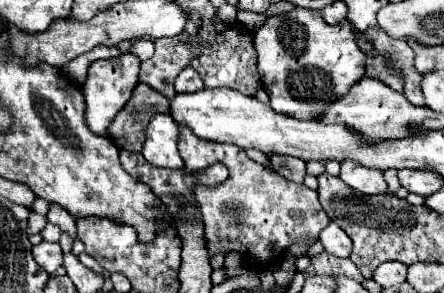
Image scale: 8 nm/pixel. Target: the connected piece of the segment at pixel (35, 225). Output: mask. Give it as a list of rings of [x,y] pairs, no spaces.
[[[31,213],[31,215],[29,215],[29,227],[27,227],[27,233],[29,233],[29,235],[41,233],[41,229],[45,227],[45,223],[47,223],[47,217],[45,217],[45,215]]]

